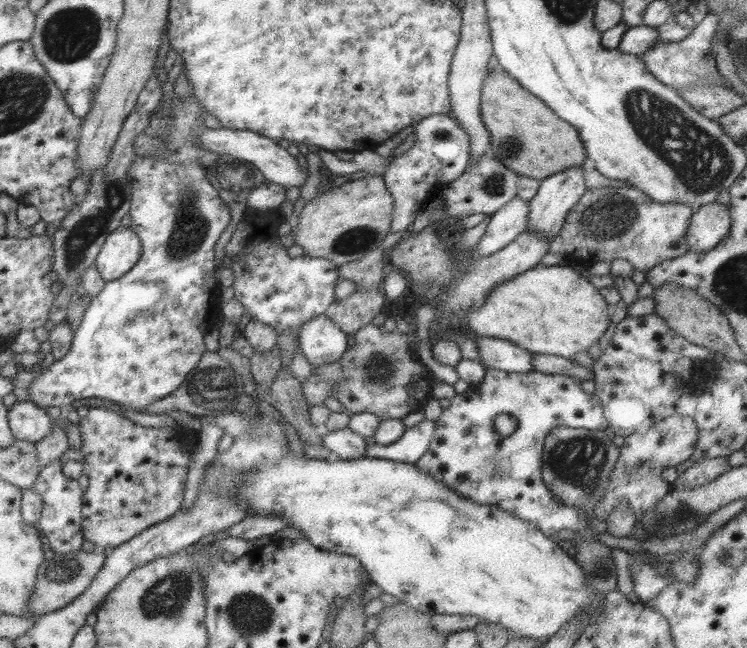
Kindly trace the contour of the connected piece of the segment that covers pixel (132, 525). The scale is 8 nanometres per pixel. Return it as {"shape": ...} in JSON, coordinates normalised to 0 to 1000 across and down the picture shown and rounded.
{"shape":[[[118,628],[118,639],[104,654],[108,688],[104,699],[111,704],[110,733],[118,736],[111,758],[107,818],[111,832],[126,843],[133,853],[159,844],[179,830],[186,821],[218,804],[240,787],[245,769],[245,750],[256,705],[261,702],[262,667],[236,660],[191,660],[165,645],[150,628]]]}

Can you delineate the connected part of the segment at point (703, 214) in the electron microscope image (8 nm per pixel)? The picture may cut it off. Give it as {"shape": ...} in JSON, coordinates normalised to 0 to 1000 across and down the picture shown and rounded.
{"shape":[[[960,310],[949,312],[936,318],[922,341],[921,386],[946,389],[957,383],[977,353],[977,323]]]}

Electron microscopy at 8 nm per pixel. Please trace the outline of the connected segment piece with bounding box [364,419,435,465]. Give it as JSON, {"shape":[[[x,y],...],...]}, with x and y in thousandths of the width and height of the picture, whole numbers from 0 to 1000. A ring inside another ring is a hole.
{"shape":[[[566,648],[537,670],[537,674],[523,685],[497,685],[489,688],[489,705],[517,708],[554,718],[570,698],[582,665],[581,651]]]}

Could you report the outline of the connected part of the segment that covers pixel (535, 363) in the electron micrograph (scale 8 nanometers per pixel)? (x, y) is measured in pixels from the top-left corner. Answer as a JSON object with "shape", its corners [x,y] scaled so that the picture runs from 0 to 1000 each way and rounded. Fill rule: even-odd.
{"shape":[[[716,546],[711,552],[711,566],[714,573],[730,577],[754,577],[766,583],[772,591],[780,586],[791,586],[795,583],[795,576],[788,569],[767,560],[762,552],[743,549],[738,546]]]}

